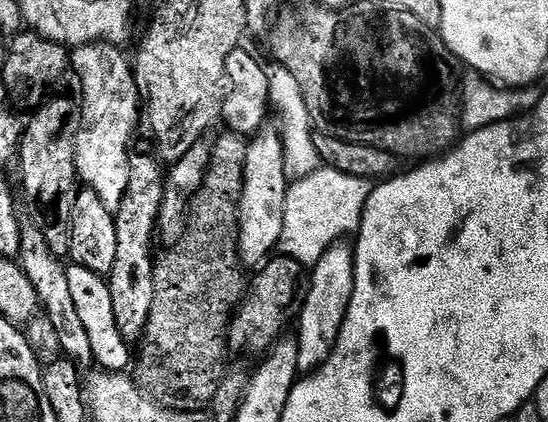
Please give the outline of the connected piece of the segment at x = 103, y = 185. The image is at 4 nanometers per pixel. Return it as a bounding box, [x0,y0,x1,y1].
[70,42,141,212]

